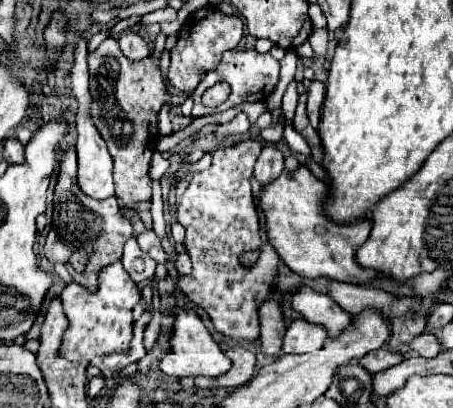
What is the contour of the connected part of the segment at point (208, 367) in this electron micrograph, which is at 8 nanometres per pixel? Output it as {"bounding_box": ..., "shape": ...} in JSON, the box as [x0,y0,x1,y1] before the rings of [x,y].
{"bounding_box":[161,310,231,378],"shape":[[[177,310],[177,320],[173,324],[173,338],[171,338],[171,354],[165,354],[161,360],[161,370],[173,378],[219,378],[231,368],[231,360],[221,352],[219,344],[213,340],[201,318],[193,310]]]}

